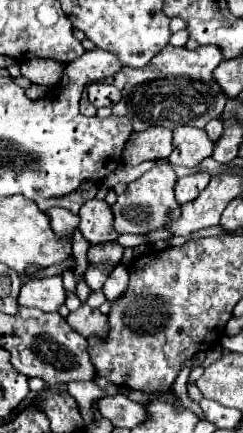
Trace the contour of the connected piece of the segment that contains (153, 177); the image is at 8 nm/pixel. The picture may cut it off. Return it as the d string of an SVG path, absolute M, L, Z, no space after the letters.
M150 168L138 180L128 184L128 190L118 196L112 206L114 230L118 234L146 234L150 230L160 230L164 226L168 210L176 210L180 204L174 198L176 172L172 168Z

